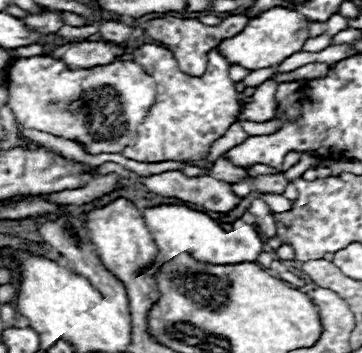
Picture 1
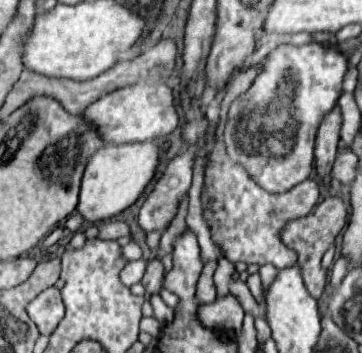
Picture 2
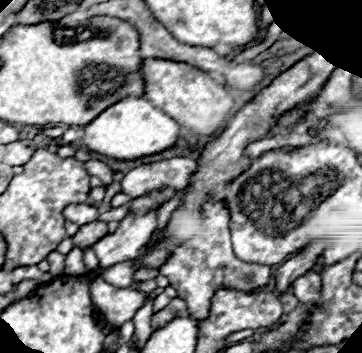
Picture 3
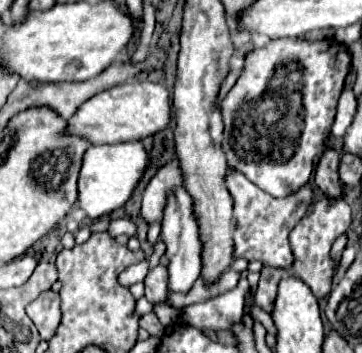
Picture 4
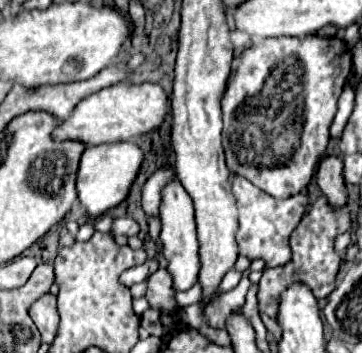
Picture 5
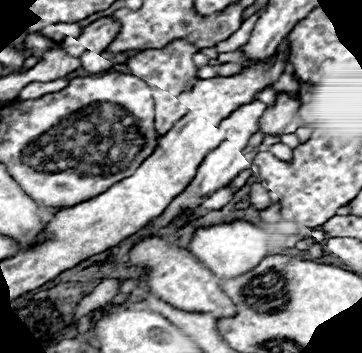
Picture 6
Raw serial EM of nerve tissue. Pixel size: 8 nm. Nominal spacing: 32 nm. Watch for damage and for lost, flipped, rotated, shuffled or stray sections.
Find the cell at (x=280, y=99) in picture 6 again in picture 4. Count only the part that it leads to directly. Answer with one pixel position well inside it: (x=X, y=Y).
(x=157, y=283)

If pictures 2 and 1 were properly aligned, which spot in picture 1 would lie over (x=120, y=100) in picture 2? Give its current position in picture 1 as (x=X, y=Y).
(x=115, y=263)

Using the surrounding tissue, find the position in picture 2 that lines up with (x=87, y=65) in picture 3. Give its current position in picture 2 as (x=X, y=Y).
(x=36, y=161)

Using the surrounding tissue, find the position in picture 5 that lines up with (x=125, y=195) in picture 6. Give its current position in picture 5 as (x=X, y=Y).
(x=206, y=117)

